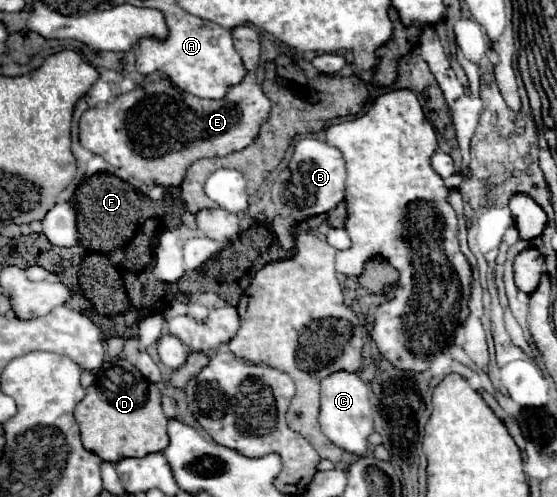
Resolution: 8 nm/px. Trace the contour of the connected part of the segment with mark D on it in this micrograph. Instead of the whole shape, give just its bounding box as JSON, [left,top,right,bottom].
[74,358,168,464]

